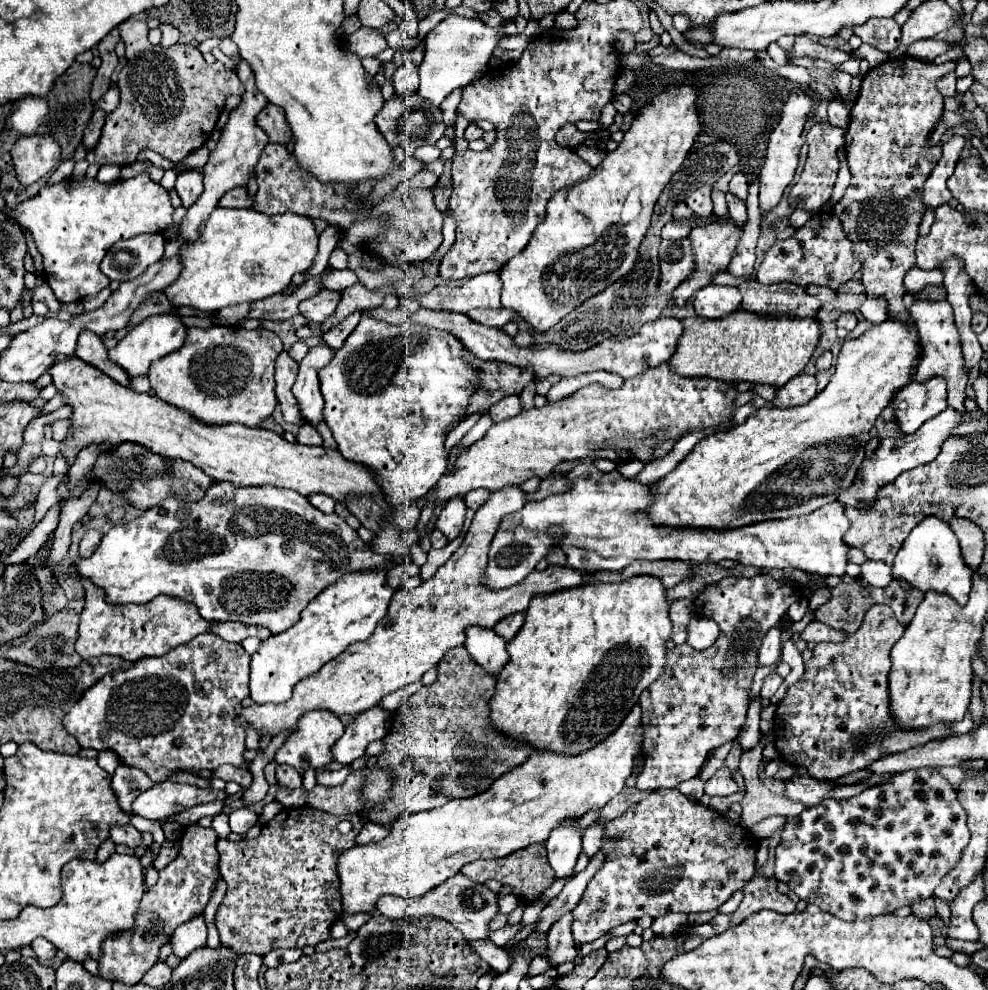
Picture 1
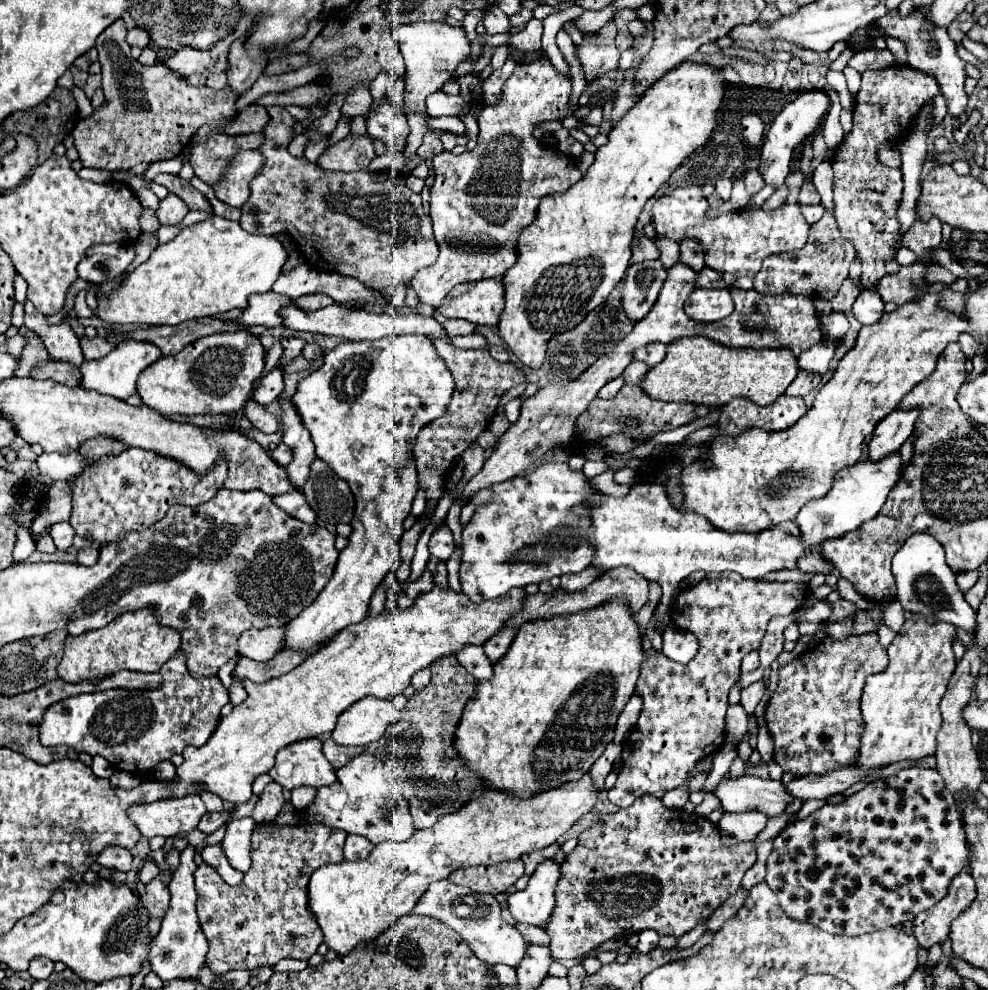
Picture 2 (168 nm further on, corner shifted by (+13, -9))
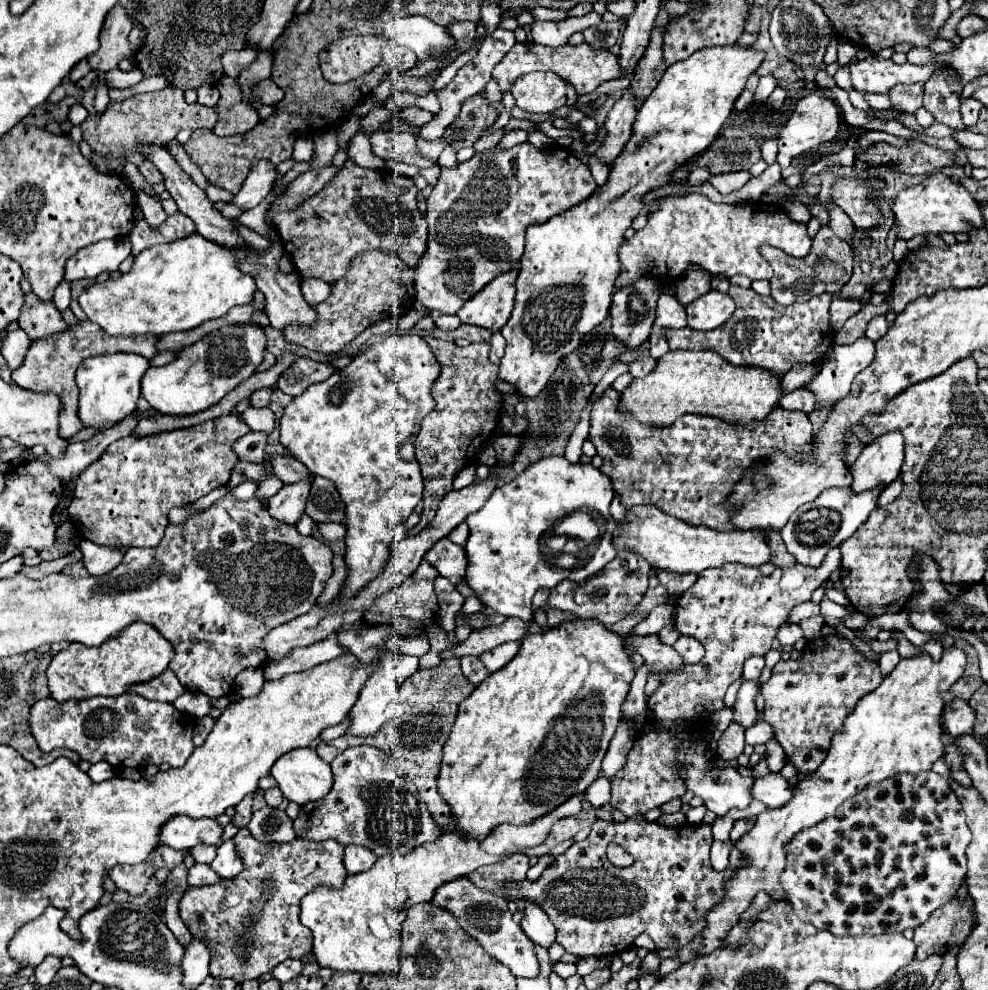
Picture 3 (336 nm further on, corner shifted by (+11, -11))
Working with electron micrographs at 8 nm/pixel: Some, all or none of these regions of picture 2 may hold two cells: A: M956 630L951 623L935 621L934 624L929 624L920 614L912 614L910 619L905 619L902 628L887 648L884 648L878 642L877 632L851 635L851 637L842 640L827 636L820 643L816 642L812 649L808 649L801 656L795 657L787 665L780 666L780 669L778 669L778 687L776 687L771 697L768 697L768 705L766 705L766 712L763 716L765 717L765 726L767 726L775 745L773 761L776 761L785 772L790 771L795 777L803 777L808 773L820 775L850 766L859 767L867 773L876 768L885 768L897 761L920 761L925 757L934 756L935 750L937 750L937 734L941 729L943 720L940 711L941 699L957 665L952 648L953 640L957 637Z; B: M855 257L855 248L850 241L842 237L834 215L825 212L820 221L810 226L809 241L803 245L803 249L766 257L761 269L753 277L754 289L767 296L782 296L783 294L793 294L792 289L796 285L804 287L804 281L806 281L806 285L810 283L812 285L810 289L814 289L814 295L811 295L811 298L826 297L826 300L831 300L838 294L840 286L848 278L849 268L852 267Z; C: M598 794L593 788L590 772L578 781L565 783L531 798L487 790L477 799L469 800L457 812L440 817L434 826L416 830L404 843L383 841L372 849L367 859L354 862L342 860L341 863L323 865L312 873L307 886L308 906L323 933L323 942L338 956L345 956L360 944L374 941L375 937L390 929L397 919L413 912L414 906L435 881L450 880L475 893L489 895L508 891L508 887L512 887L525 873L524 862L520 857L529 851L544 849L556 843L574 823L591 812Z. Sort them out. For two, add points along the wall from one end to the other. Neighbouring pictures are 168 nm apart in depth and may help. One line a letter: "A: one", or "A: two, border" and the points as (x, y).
A: two, border (887, 648), (885, 668), (871, 674), (861, 691), (862, 729), (853, 765)
B: one
C: two, border (519, 859), (516, 858), (495, 864), (459, 867), (448, 879)

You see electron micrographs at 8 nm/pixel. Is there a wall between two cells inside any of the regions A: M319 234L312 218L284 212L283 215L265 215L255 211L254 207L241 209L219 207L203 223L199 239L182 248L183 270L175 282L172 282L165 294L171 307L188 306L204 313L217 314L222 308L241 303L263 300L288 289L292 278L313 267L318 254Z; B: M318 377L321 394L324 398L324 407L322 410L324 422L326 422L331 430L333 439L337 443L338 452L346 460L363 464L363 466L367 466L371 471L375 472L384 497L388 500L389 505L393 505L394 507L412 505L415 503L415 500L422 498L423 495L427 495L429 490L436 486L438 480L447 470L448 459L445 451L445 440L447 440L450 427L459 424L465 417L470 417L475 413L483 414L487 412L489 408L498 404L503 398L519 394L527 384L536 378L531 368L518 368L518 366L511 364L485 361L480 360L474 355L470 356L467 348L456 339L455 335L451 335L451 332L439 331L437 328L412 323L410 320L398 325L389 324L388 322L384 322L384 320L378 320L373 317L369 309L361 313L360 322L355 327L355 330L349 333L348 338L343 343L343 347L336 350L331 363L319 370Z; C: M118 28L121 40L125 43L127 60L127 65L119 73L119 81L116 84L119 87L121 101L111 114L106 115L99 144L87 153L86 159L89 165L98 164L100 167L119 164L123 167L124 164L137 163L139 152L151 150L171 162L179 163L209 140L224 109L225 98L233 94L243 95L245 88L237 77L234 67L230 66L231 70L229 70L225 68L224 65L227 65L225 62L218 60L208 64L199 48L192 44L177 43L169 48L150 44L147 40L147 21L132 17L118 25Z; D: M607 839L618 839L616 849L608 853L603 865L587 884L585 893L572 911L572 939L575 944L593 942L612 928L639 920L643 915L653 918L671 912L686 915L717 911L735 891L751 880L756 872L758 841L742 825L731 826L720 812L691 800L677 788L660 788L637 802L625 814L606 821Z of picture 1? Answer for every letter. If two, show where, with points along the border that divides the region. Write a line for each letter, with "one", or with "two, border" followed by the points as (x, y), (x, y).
A: one
B: two, border (471, 356), (471, 362), (479, 371), (479, 382), (478, 389), (466, 407), (466, 416)
C: one
D: one

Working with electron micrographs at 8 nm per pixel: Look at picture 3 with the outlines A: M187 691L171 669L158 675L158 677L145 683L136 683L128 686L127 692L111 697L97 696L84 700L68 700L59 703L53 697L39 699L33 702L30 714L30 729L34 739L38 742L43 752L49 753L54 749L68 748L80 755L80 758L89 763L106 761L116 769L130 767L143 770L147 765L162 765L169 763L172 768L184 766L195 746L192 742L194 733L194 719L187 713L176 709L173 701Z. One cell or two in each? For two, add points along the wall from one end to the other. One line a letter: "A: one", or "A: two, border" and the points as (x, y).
A: two, border (127, 692), (135, 692), (146, 698), (172, 703)

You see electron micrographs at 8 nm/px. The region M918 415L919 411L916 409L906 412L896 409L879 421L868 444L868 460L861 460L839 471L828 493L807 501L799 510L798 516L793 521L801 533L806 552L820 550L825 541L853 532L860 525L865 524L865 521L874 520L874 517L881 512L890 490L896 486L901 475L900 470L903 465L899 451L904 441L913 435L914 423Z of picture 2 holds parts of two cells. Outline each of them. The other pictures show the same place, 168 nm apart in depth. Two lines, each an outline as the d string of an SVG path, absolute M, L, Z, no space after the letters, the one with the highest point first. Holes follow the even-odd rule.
M896 409L879 421L868 444L868 459L880 461L891 453L899 452L904 441L913 435L914 423L918 415L919 411L916 409L906 412Z
M897 452L880 461L861 460L839 471L830 491L822 497L807 501L793 520L801 533L806 552L820 550L825 541L842 537L858 529L865 521L874 520L887 501L890 490L896 486L902 466L901 454Z

